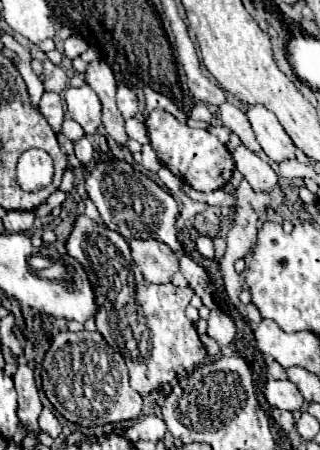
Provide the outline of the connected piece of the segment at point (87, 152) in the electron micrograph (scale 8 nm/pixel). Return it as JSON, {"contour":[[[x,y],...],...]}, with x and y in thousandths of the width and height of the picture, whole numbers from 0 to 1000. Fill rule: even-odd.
{"contour":[[[259,302],[253,311],[241,311],[241,316],[228,320],[228,329],[234,329],[234,347],[241,347],[259,364],[284,360],[284,351],[291,351],[291,324],[284,324],[284,316],[278,316],[272,302]]]}

